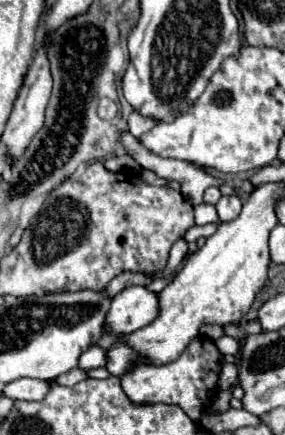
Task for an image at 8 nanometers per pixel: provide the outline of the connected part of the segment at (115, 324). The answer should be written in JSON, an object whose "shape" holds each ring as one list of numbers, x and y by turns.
{"shape":[[126,287,110,301,110,309,108,309,106,321,104,321,104,333,116,333,116,335,132,333,132,331,152,323,152,319,156,319,156,311,158,311,156,293,150,293,146,287]]}

